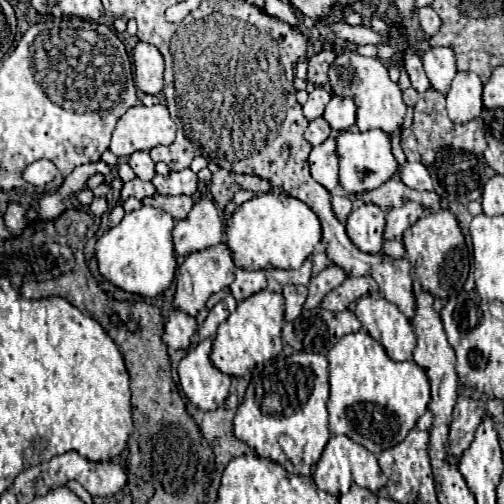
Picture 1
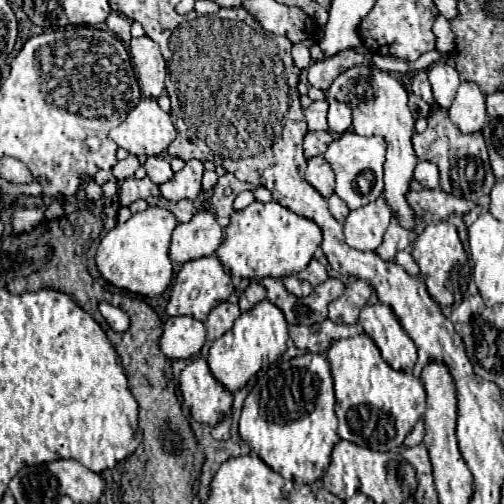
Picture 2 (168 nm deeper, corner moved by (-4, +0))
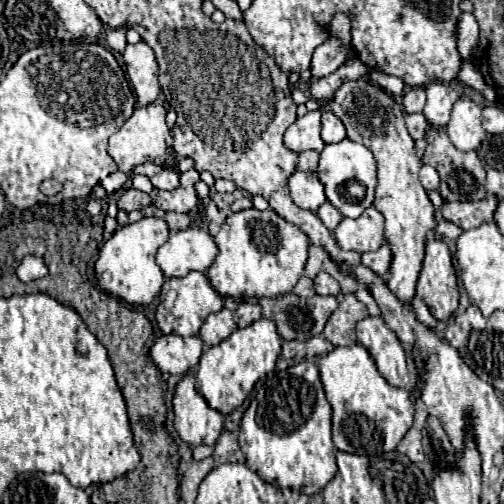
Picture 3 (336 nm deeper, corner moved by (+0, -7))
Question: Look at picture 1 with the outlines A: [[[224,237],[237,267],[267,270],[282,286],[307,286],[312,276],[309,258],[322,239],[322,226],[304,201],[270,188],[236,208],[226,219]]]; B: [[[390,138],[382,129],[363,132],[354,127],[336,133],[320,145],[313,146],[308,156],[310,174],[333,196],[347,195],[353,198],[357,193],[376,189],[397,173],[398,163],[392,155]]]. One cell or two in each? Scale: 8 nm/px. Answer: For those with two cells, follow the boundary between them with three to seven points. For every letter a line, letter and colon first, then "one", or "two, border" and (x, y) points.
A: two, border (308, 259), (297, 268), (271, 267), (267, 270)
B: two, border (336, 134), (338, 180), (339, 185), (346, 194)

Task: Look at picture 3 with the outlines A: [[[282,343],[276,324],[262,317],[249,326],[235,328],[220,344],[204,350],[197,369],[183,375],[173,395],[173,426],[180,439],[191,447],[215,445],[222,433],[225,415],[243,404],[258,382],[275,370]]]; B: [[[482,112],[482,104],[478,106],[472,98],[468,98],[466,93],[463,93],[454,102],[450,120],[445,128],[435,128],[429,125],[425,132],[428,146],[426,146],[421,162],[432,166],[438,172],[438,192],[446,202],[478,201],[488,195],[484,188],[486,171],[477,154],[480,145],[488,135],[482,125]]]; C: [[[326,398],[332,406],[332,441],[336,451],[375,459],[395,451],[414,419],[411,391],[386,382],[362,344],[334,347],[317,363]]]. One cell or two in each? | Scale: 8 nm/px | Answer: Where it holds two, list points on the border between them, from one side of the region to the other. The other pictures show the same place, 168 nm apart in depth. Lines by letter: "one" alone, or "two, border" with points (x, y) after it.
A: two, border (194, 372), (195, 384), (199, 393), (211, 407), (224, 415)
B: two, border (445, 128), (447, 136), (457, 147), (462, 150), (474, 149), (476, 151)
C: one

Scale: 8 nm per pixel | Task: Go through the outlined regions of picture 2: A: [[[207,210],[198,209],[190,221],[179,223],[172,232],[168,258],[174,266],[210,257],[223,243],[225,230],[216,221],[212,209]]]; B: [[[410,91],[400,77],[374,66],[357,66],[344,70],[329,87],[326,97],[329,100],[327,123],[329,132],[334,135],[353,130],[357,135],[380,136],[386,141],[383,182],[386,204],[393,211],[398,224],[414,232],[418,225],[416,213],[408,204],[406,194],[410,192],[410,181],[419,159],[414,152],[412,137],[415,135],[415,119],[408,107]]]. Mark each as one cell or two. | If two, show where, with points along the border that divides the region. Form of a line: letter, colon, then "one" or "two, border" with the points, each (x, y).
A: one
B: two, border (328, 99), (330, 97), (336, 98), (350, 109), (352, 128)

